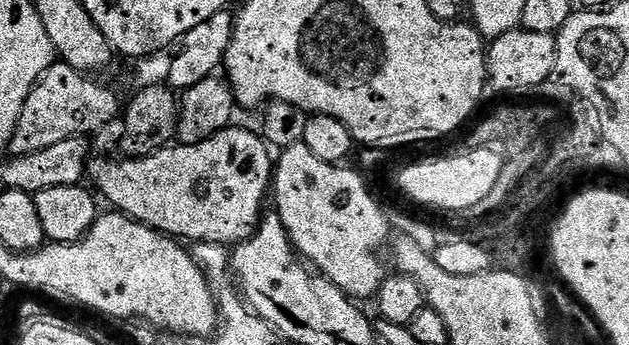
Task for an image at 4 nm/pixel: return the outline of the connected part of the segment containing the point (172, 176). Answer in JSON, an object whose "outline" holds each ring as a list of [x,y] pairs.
{"outline":[[[231,124],[200,144],[171,144],[147,158],[126,156],[123,162],[118,158],[94,158],[91,162],[89,159],[88,178],[90,174],[94,181],[93,189],[99,195],[102,193],[114,205],[111,207],[117,213],[135,218],[137,222],[153,226],[171,238],[185,240],[190,244],[215,242],[229,247],[251,238],[264,217],[262,205],[268,202],[276,165],[275,155],[270,153],[272,147],[261,133],[254,131],[253,134],[250,130],[241,130],[238,124]]]}

